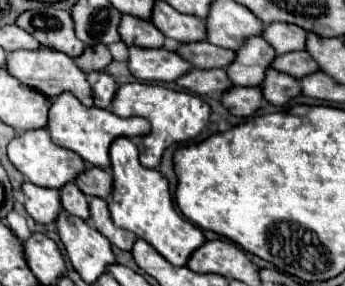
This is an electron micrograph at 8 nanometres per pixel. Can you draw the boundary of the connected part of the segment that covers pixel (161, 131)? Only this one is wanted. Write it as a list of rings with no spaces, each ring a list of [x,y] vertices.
[[[133,82],[133,84],[119,86],[111,100],[111,110],[123,118],[143,116],[149,120],[151,130],[139,136],[139,140],[135,140],[139,148],[139,162],[147,168],[159,166],[159,160],[167,146],[193,140],[207,126],[207,118],[211,112],[209,104],[191,92],[179,92],[179,90],[165,88],[161,84],[145,84],[145,82]]]

